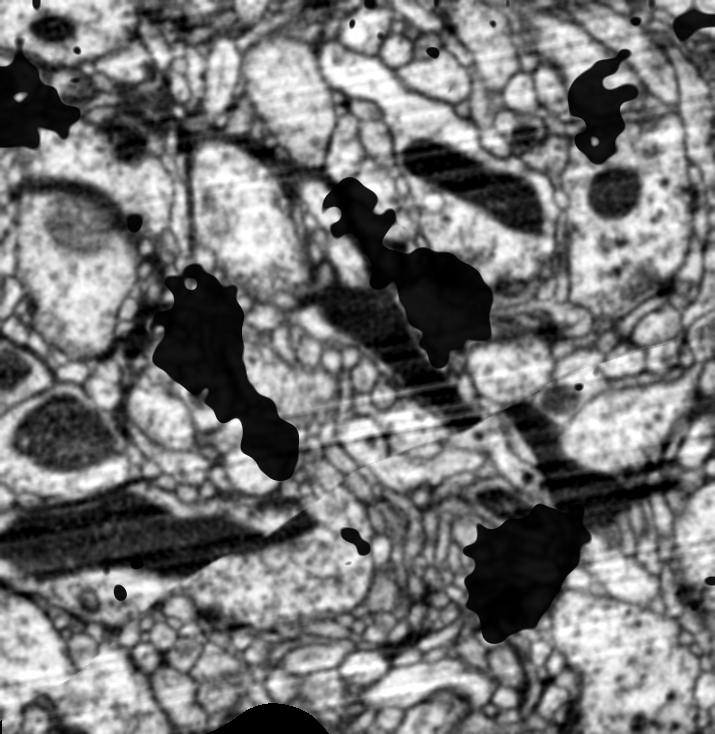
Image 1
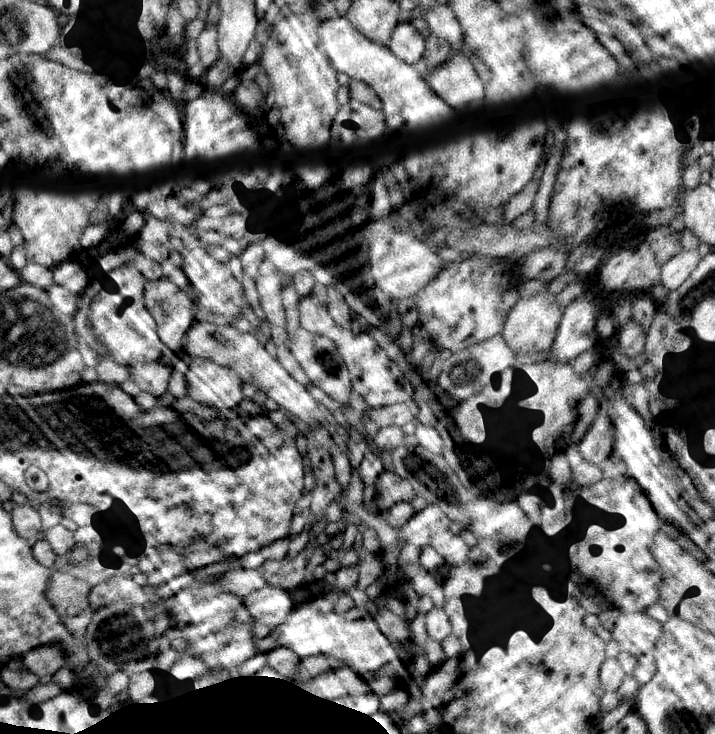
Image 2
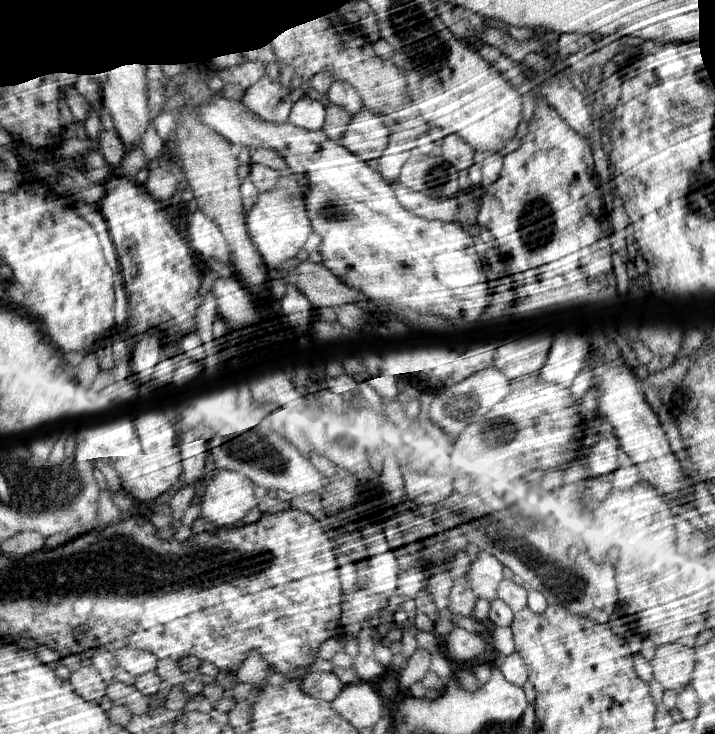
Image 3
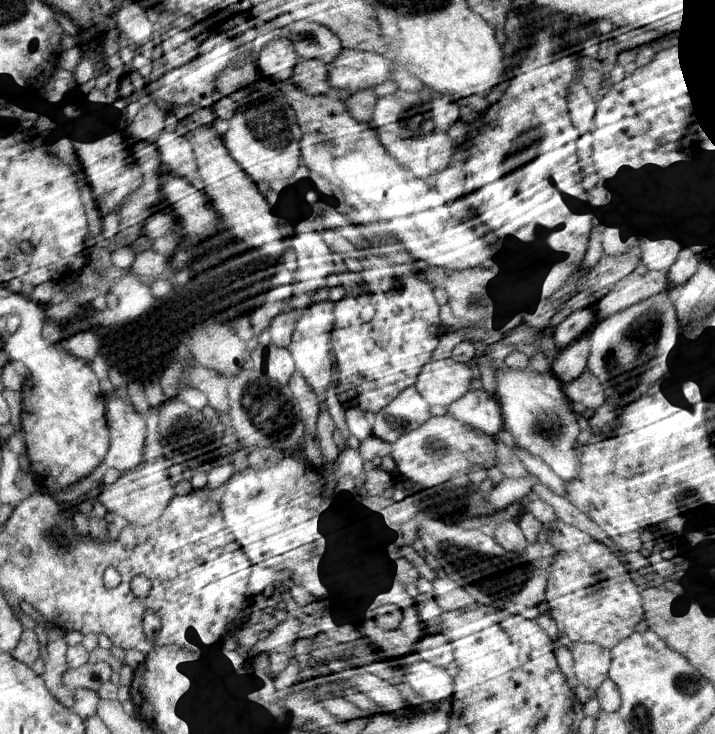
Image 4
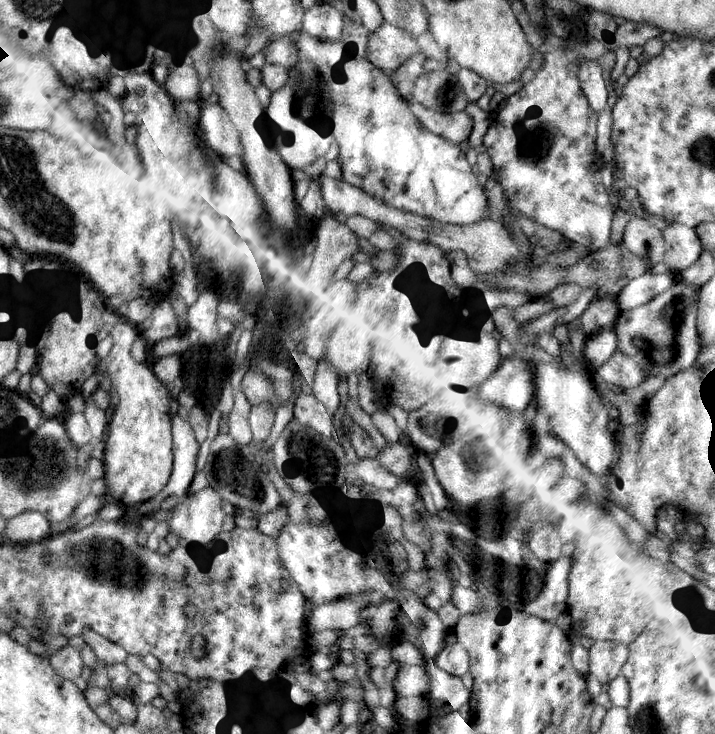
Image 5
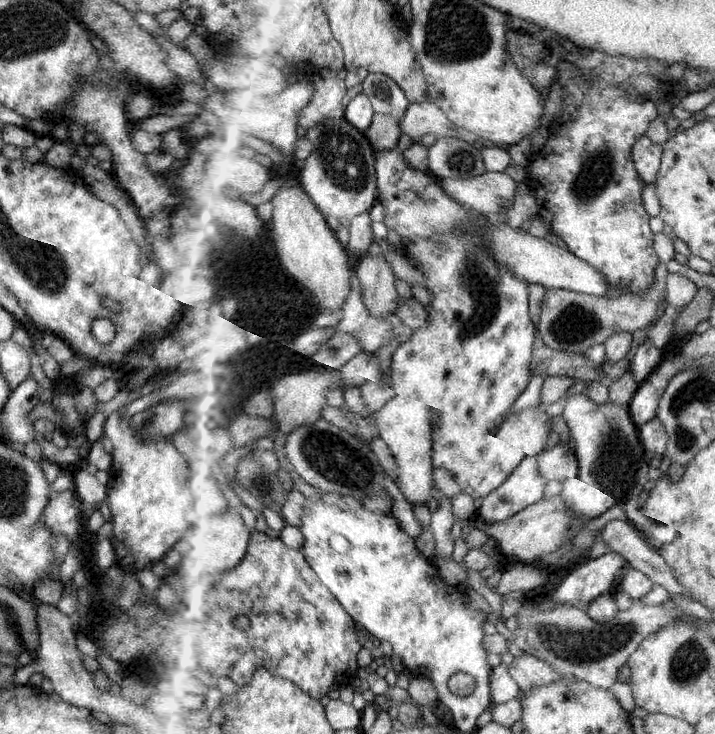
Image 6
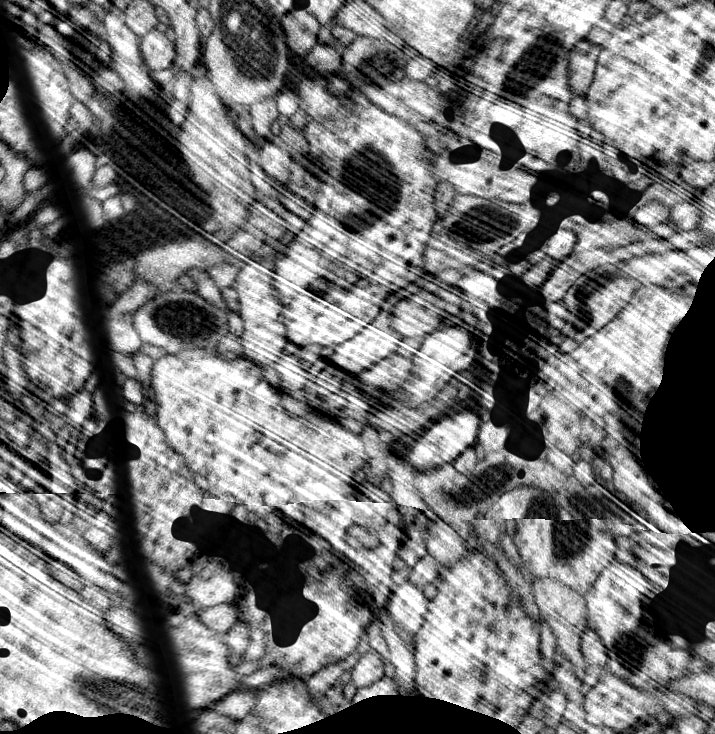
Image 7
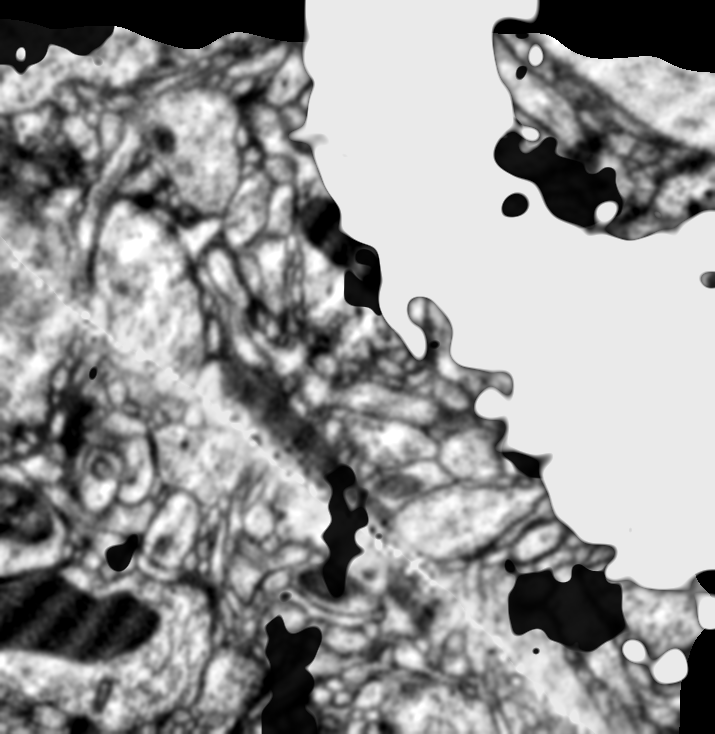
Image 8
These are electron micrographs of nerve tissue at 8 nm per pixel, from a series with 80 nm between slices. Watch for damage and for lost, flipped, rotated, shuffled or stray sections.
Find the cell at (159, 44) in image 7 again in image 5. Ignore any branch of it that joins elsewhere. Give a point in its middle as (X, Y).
(221, 134)

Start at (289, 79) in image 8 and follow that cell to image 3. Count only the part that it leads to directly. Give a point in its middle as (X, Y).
(270, 99)

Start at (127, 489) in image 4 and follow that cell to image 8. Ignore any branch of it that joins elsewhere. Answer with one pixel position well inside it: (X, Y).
(169, 538)

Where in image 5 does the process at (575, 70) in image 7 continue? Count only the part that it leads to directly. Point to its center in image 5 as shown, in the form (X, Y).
(593, 83)

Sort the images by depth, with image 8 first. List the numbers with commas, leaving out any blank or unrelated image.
8, 1, 2, 3, 5, 4, 6, 7

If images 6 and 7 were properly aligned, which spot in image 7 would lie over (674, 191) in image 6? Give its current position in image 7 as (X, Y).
(610, 90)

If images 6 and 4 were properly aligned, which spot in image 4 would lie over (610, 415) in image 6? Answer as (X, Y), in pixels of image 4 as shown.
(527, 374)

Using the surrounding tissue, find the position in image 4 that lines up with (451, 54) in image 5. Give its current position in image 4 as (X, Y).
(424, 72)

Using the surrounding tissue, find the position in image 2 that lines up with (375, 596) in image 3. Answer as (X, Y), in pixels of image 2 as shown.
(326, 514)

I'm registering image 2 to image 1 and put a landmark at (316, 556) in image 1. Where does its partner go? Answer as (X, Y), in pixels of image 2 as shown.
(240, 491)

